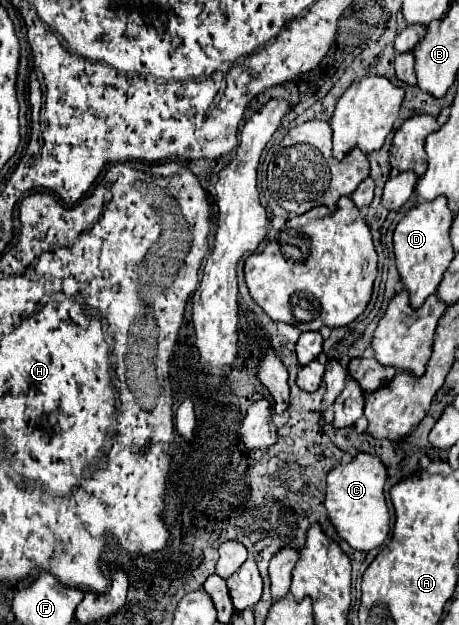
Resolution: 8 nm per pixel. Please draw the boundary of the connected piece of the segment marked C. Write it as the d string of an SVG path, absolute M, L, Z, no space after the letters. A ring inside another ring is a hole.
M358 453L352 461L334 467L326 481L324 507L330 523L340 539L344 539L356 551L370 551L380 547L390 531L390 511L384 501L386 467L378 457Z

